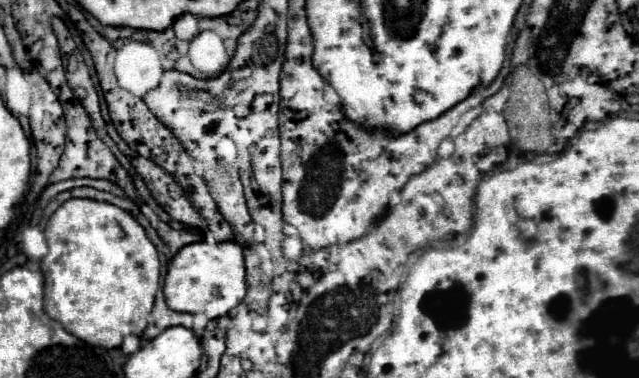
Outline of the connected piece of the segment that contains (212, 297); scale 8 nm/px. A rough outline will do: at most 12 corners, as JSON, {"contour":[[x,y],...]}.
{"contour":[[191,243],[169,263],[173,311],[227,315],[245,297],[239,243]]}

